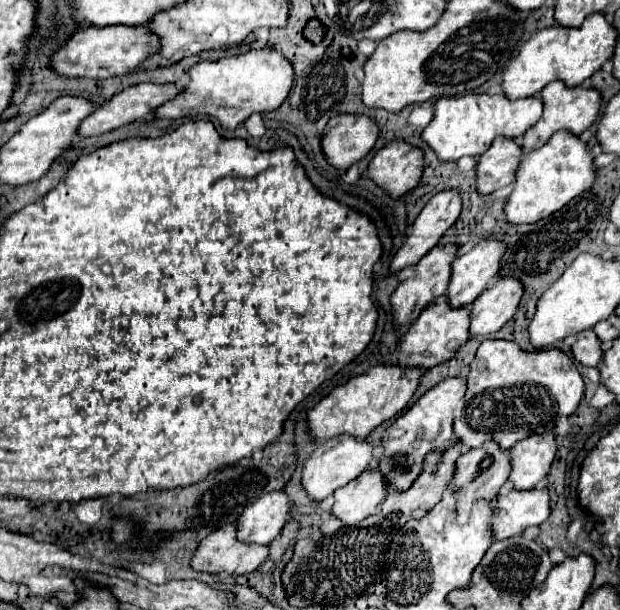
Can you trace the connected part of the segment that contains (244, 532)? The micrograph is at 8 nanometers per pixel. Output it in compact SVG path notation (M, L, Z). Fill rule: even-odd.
M271 491L263 495L237 519L239 539L245 543L271 543L287 523L291 509L293 501L285 491Z

